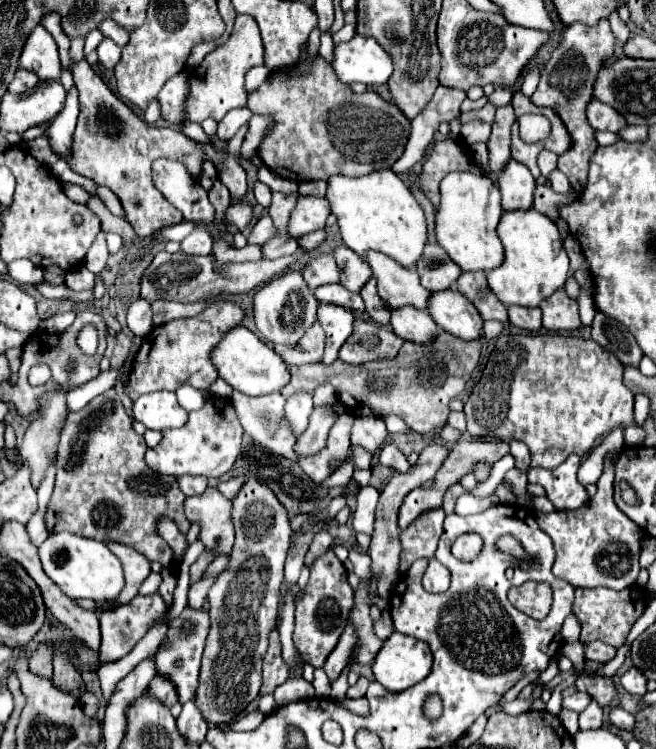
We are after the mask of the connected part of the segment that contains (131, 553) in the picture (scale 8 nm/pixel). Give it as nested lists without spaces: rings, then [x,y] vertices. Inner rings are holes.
[[[108,542],[108,548],[112,550],[112,554],[116,554],[120,558],[120,562],[124,566],[126,584],[124,584],[124,590],[120,592],[120,598],[114,598],[112,602],[102,602],[102,606],[122,606],[122,604],[128,604],[138,594],[138,586],[150,574],[150,562],[140,552],[132,550],[130,546],[124,546],[124,544]]]

